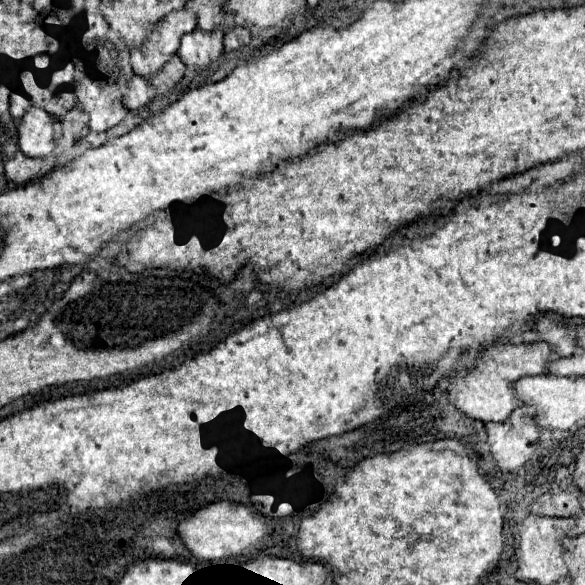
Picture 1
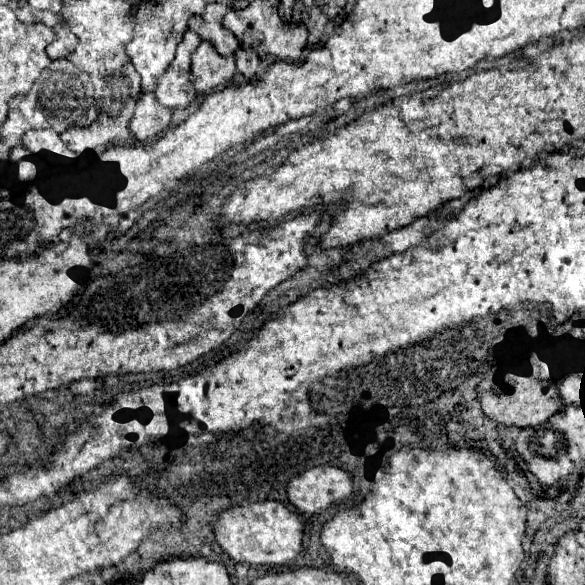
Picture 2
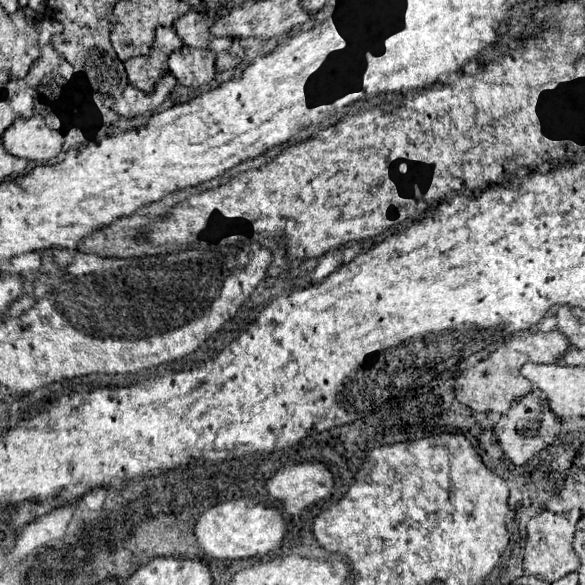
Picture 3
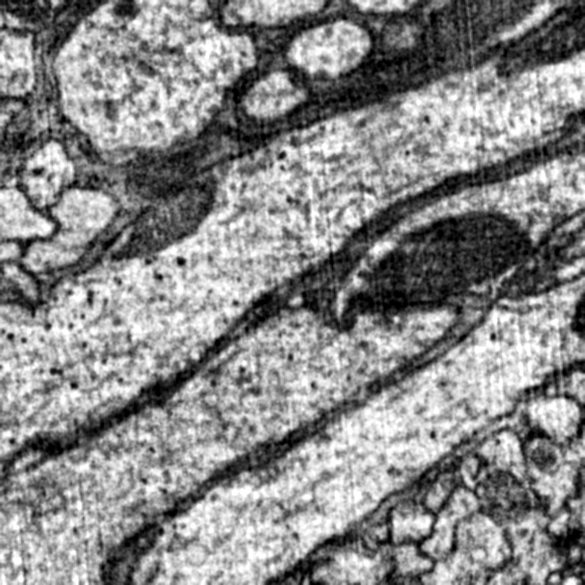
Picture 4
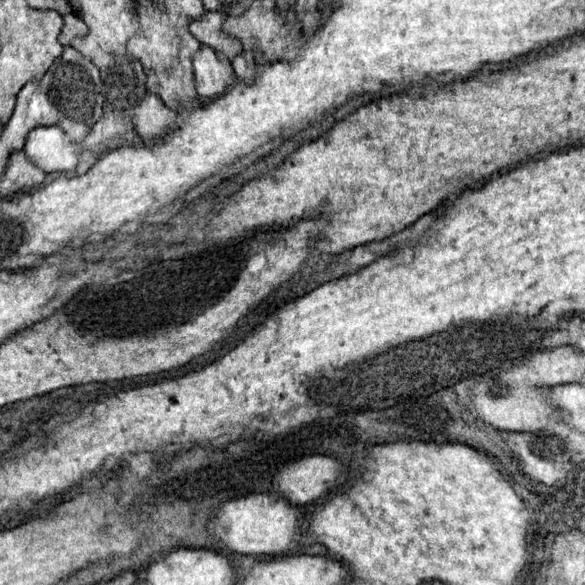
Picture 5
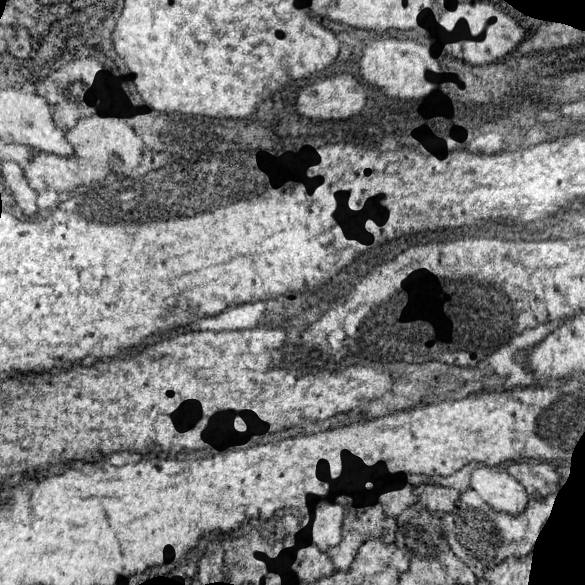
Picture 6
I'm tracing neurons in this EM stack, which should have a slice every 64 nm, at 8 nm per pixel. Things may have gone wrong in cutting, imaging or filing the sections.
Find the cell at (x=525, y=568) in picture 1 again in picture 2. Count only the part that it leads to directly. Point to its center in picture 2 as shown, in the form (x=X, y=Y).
(x=572, y=568)

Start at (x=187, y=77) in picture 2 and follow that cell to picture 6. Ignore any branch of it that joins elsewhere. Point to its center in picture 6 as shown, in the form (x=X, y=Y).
(x=374, y=524)

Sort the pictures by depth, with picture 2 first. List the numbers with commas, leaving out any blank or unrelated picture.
2, 5, 6, 3, 4, 1

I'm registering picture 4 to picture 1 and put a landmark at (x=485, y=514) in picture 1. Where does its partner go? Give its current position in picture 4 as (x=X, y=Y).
(x=76, y=94)

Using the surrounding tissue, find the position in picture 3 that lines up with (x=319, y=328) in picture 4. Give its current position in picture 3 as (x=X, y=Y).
(x=273, y=244)

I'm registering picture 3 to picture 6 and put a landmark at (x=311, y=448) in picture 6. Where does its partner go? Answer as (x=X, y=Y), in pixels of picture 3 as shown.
(x=238, y=142)

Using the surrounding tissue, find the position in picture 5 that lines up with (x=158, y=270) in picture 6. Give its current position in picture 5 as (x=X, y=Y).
(x=434, y=286)

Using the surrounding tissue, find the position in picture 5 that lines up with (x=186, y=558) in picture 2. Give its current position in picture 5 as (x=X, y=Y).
(x=196, y=550)

